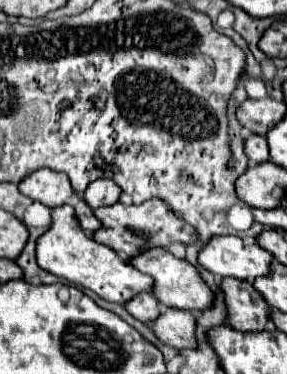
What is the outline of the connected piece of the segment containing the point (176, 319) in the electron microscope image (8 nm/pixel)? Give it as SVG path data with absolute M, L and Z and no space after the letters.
M162 308L166 312L152 322L154 334L168 346L176 350L188 350L196 348L196 316L188 310L176 310L176 308Z

